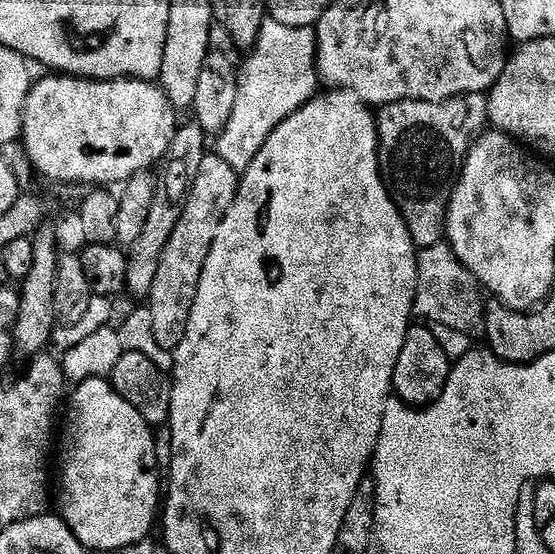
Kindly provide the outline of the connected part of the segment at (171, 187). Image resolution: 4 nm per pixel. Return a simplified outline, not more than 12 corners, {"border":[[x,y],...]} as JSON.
{"border":[[184,122],[155,175],[127,256],[128,296],[143,301],[209,153]]}

